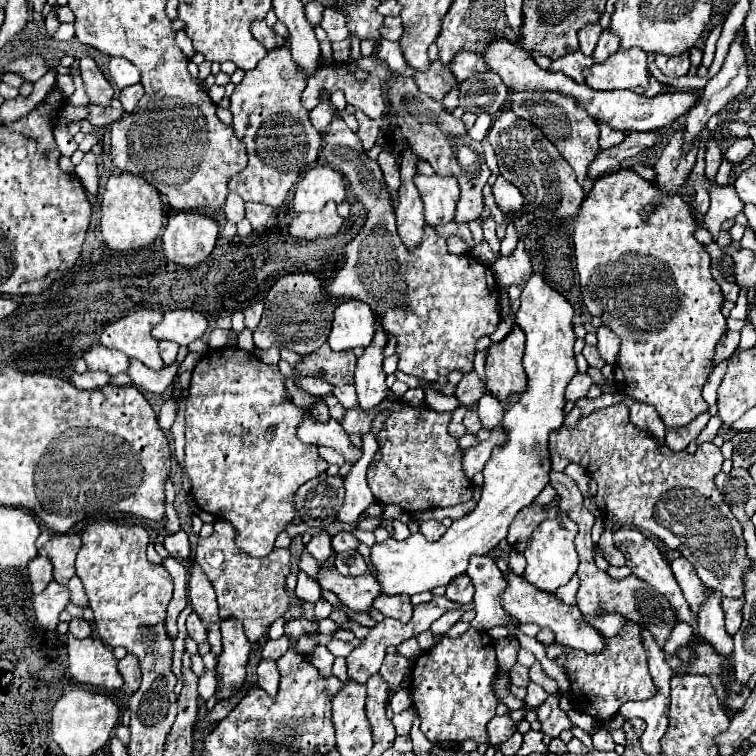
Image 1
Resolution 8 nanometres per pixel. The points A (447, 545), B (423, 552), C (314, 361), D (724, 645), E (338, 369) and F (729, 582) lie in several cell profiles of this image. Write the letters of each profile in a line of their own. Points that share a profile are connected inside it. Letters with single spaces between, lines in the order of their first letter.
A B
C E
D
F

